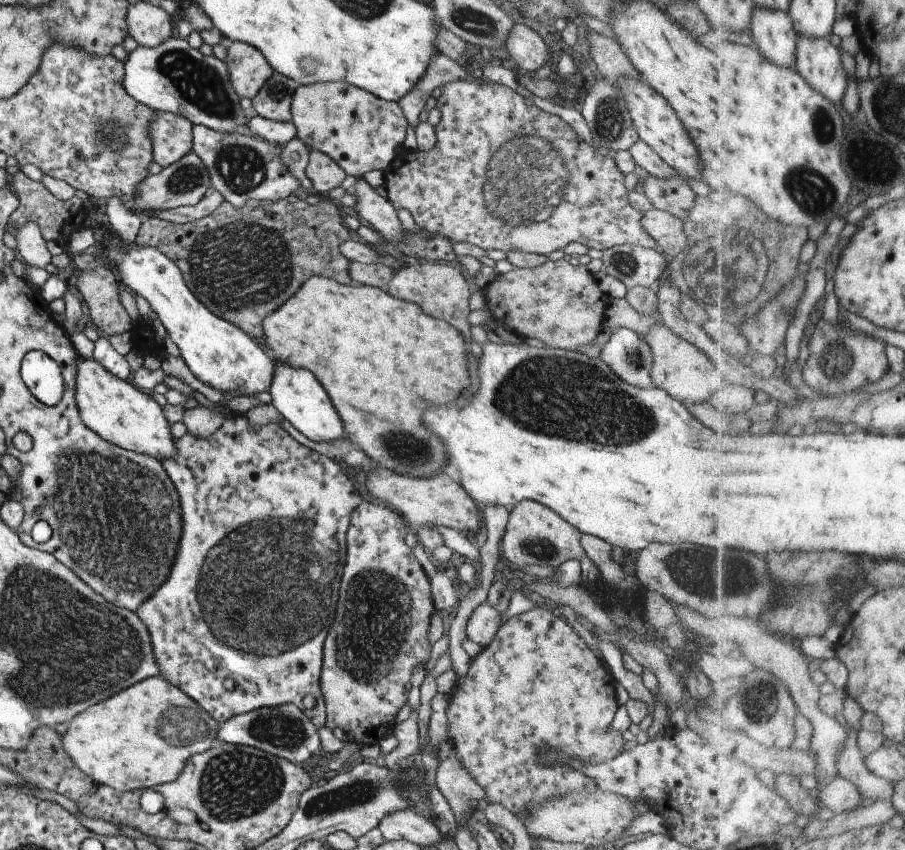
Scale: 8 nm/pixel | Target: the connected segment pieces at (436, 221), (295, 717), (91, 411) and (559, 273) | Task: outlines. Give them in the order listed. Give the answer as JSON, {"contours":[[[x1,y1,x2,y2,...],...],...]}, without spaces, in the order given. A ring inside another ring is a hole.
{"contours":[[[455,80,447,82,441,88,441,95,436,98,435,106,441,113,440,122,433,126,435,130,435,144,429,152,413,152,413,160,393,160,382,174,382,186,385,189,386,199,393,208,407,210,419,230,427,233,447,236,453,242,469,242,487,252,524,252,536,255,547,255,553,250,562,249,569,242,580,242,595,250,605,250,615,245,630,244,631,246,642,246,643,248,656,249,655,242,643,232,640,218,642,212,635,210,628,202,628,191,623,183,624,174,621,174,615,166,614,160,603,151,596,149,593,145,585,143,560,117,541,111,535,105,528,106,521,92,513,91,507,86,485,80],[501,192,507,192,507,238,505,238,505,200,501,200]],[[281,704,278,707,258,708,245,714,231,716,229,720,219,723,216,740,237,746,253,747,301,765,303,761,320,752,317,730,297,705]],[[77,356,75,368,75,406,83,426,94,432,109,444,127,451,145,454,155,460,175,456,175,445,169,424,163,416,162,408,151,399,150,393,135,388,130,381,121,380,105,368,95,358]],[[558,259,546,260,535,268,513,269,505,275,498,275,495,280,486,284,483,289,485,306,493,321,496,319,523,339,535,338,543,342,550,349,573,351,577,346,585,346,593,342,597,333,600,332,604,312,608,306,609,296,599,290,597,280,585,268,585,265,571,265,569,261]]]}

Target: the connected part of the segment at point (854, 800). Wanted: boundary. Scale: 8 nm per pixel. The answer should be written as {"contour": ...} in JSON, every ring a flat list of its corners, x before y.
{"contour":[[837,777,831,784,818,790,820,805,826,806,835,815,859,808,864,803,864,796,858,786,845,777]]}

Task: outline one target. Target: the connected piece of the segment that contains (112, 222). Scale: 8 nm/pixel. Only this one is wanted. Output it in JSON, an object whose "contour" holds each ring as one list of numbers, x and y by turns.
{"contour":[[117,198,105,199,105,216,107,216,107,224,111,226,111,230,117,234,117,238,121,240,121,244,131,244,134,242,137,231,143,222,143,217,139,214,130,213,127,205,119,202]]}

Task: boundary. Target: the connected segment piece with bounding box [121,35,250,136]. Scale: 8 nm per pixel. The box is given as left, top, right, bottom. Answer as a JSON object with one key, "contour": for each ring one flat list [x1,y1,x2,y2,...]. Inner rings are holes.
{"contour":[[171,35,155,48,138,45,127,53,127,60,122,64,123,90,151,110,182,116,192,125,203,125,215,132,250,135,247,130,250,114,239,108,240,98,229,82,225,62,213,55,201,55,185,39]]}

